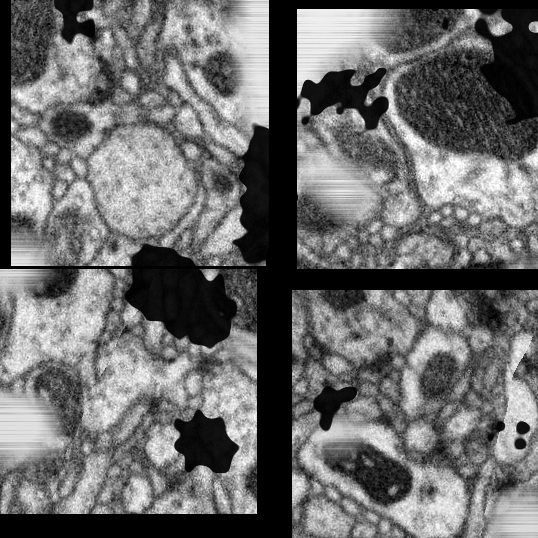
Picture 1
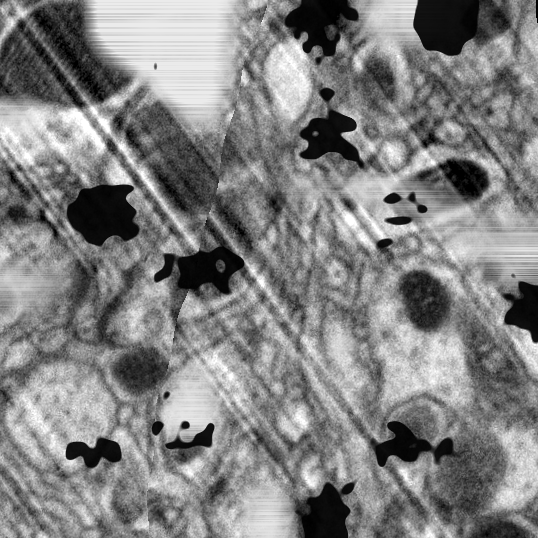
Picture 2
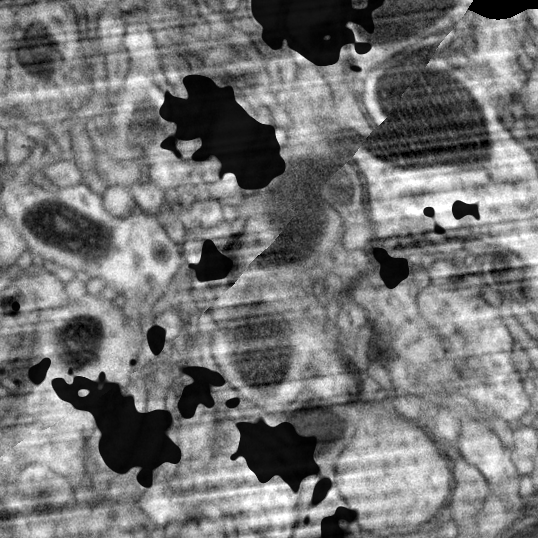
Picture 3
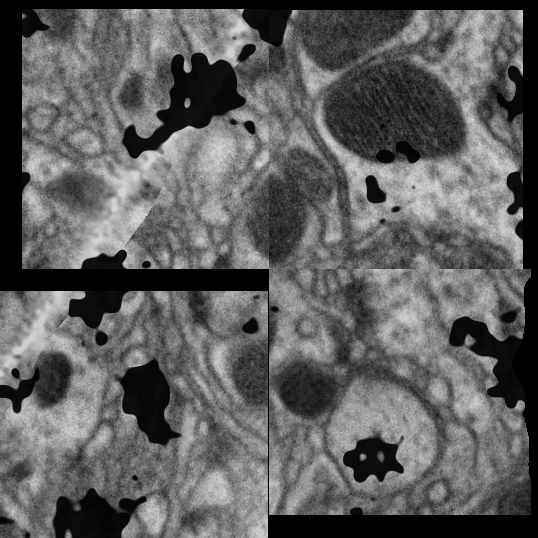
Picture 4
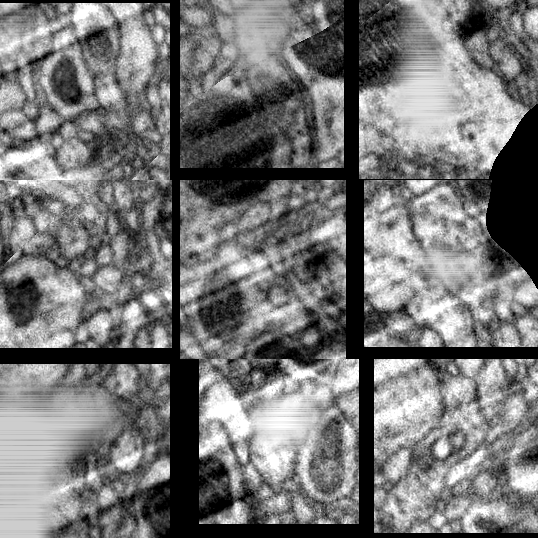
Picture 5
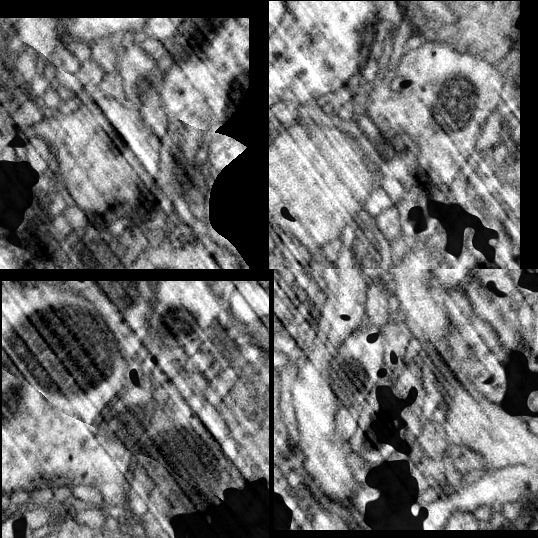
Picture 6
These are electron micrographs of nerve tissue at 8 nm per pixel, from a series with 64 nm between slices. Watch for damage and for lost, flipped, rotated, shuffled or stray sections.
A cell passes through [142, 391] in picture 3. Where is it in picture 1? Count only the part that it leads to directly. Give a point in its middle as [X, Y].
[128, 372]

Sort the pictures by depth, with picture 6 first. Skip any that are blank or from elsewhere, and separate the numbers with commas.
6, 5, 4, 3, 2, 1

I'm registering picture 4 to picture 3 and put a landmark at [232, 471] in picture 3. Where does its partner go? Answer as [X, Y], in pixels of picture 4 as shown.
[228, 479]

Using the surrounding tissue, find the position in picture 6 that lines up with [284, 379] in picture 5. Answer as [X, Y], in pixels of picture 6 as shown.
[416, 183]

